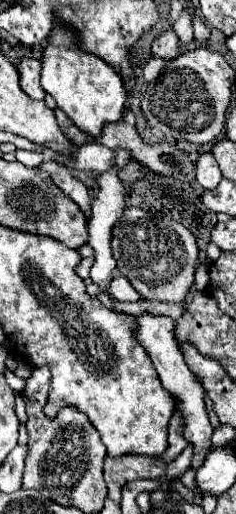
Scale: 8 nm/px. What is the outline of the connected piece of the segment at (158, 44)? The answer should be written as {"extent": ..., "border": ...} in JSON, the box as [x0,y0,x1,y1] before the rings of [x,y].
{"extent":[152,30,180,60],"border":[[[172,30],[164,32],[162,36],[158,36],[158,38],[154,40],[152,52],[154,52],[154,56],[162,56],[162,58],[166,58],[166,60],[176,58],[176,56],[180,54],[180,40],[178,40],[178,36],[176,36]]]}

